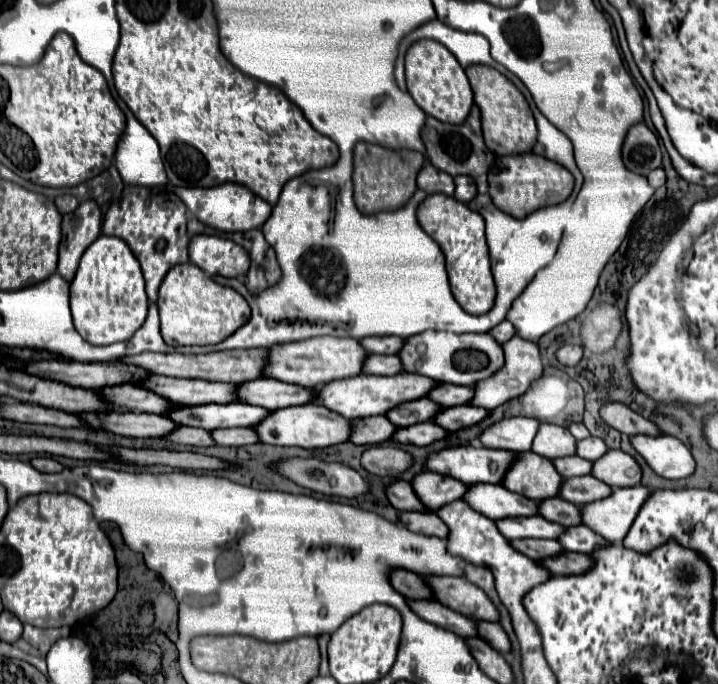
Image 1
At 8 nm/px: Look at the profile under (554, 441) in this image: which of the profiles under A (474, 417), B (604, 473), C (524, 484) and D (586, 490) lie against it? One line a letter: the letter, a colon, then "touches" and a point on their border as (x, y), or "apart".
A: apart
B: apart
C: touches (542, 455)
D: apart

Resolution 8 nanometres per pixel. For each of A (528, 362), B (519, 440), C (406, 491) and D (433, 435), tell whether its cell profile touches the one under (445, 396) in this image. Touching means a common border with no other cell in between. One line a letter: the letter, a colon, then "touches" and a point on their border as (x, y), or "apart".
A: touches (474, 394)
B: apart
C: apart
D: apart

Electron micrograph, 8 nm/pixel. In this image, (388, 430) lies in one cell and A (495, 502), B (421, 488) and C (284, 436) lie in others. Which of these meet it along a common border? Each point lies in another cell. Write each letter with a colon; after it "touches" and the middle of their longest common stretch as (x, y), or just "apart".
A: apart
B: apart
C: touches (351, 430)

